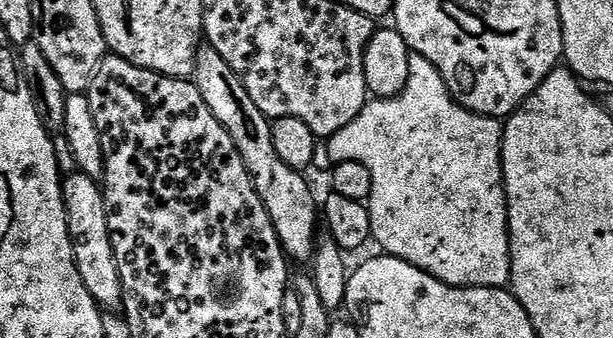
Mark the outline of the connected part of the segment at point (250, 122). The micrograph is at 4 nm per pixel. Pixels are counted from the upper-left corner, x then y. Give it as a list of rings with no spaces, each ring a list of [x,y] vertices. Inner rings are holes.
[[[222,65],[222,73],[195,72],[192,80],[200,91],[204,103],[208,103],[208,111],[220,119],[220,123],[232,135],[232,143],[240,151],[244,159],[244,167],[248,167],[252,183],[272,219],[272,227],[276,227],[276,235],[291,262],[309,262],[314,256],[316,238],[320,233],[320,205],[314,202],[314,193],[299,170],[288,167],[280,155],[276,155],[276,147],[272,147],[271,118],[265,117],[252,103],[248,91],[244,91],[244,83],[232,71],[232,67]]]

